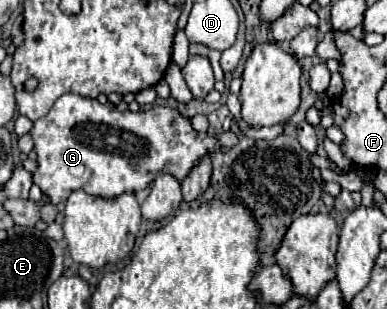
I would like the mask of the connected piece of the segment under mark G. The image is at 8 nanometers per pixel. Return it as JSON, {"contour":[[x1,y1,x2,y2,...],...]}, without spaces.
{"contour":[[63,94,47,116,33,122,29,134,37,152,33,184,41,188,51,204,65,202,73,190,85,190,91,196,103,198,137,192,165,172,183,180,203,154,231,148,237,142,233,132,225,132,219,138,195,132,187,118,167,106,137,114,129,110,119,112,113,104,103,106,77,94]]}

